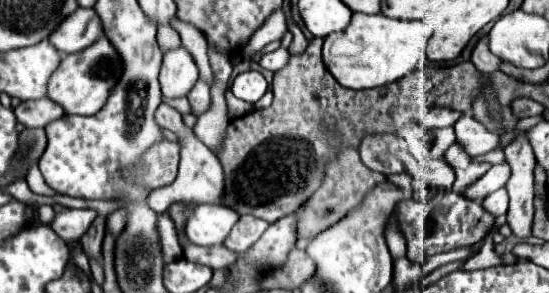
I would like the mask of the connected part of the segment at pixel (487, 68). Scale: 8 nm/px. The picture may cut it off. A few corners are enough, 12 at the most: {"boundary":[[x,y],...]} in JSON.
{"boundary":[[481,38],[471,56],[483,72],[495,72],[501,64],[489,52],[487,38]]}

